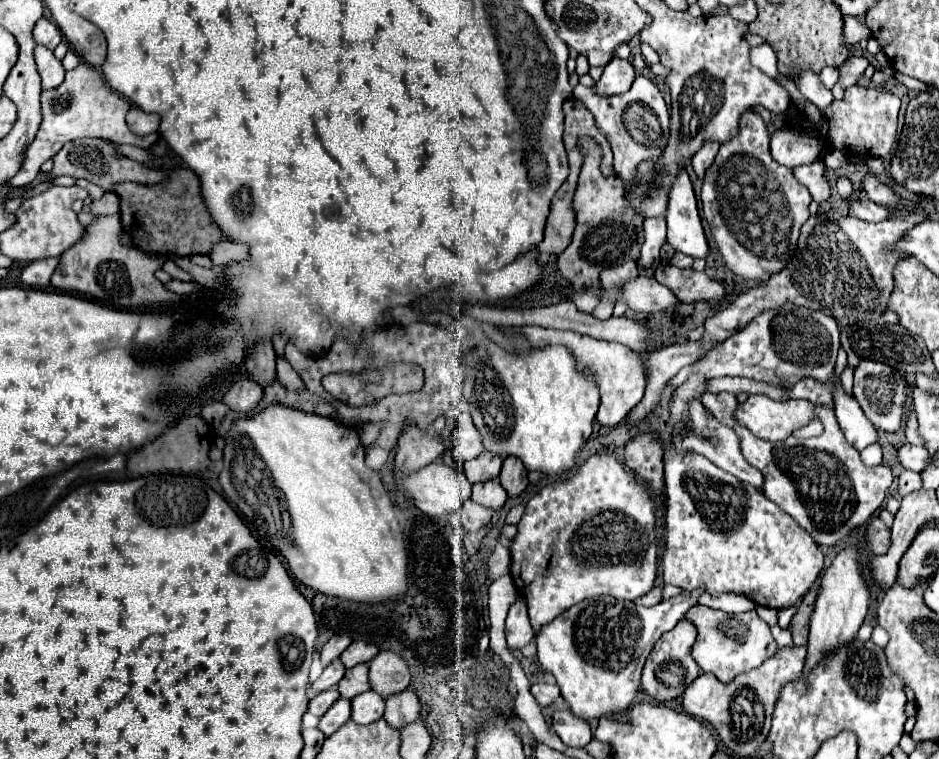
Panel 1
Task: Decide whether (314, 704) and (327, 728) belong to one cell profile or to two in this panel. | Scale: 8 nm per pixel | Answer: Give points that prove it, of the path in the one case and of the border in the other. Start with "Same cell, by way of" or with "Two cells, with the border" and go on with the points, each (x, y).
Two cells, with the border (320, 718), (329, 710), (329, 707), (332, 707), (340, 698)

